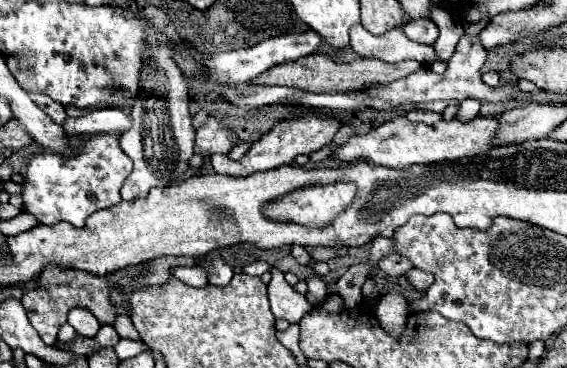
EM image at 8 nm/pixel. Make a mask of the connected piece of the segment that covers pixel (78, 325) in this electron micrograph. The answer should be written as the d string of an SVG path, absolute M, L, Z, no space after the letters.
M74 308L68 314L68 324L74 326L74 330L84 336L84 338L94 338L96 332L100 330L98 320L92 316L92 312L84 310L84 308Z

